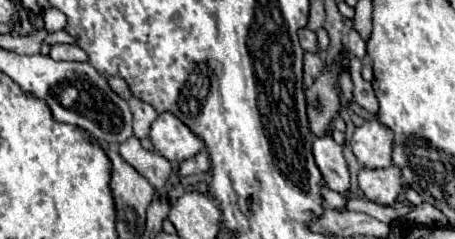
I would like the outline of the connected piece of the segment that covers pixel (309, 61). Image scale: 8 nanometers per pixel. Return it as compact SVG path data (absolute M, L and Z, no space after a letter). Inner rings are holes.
M306 52L304 54L304 86L310 86L323 68L324 63L317 54Z

